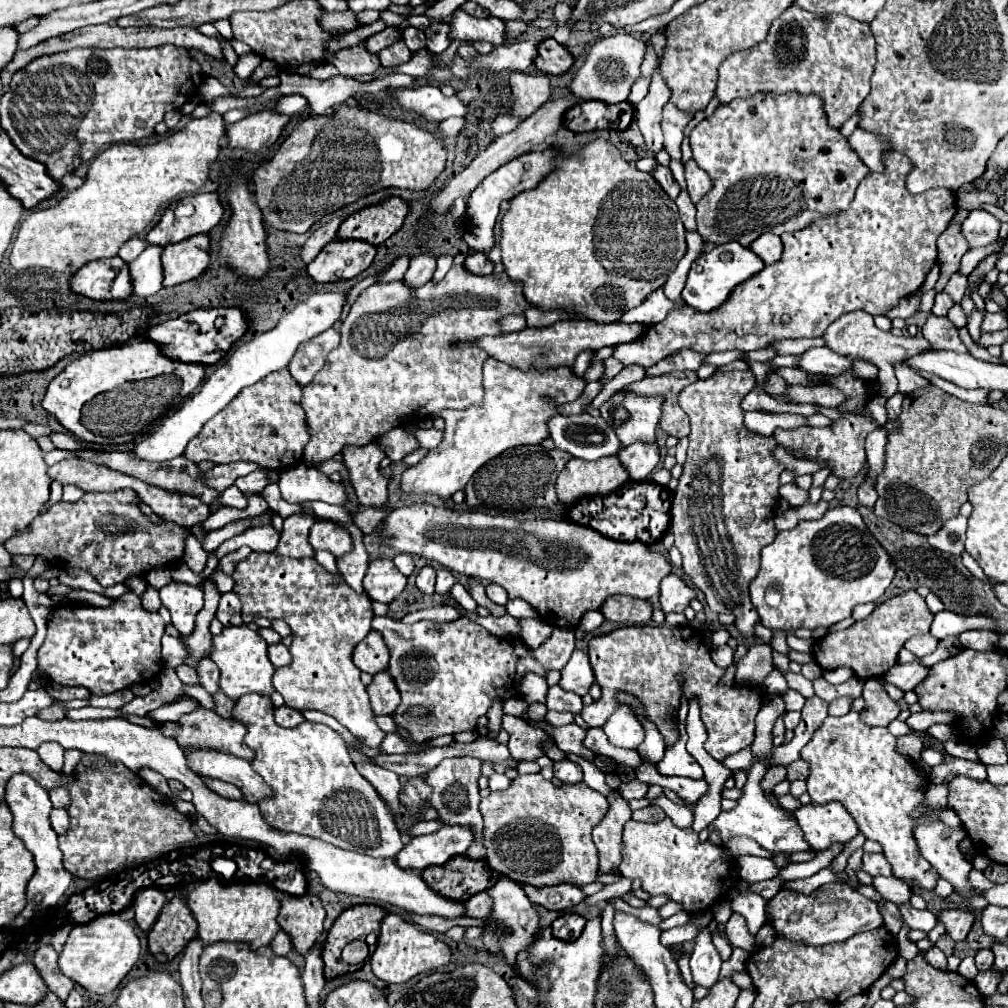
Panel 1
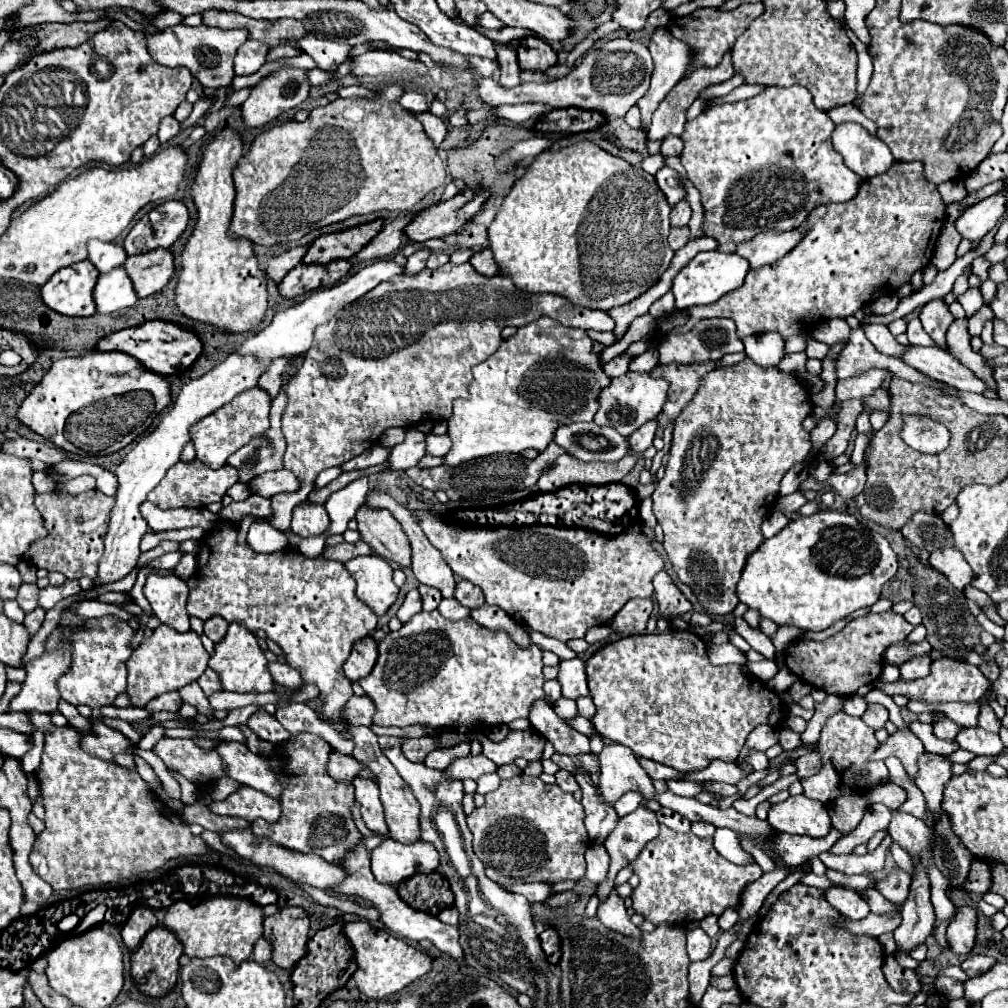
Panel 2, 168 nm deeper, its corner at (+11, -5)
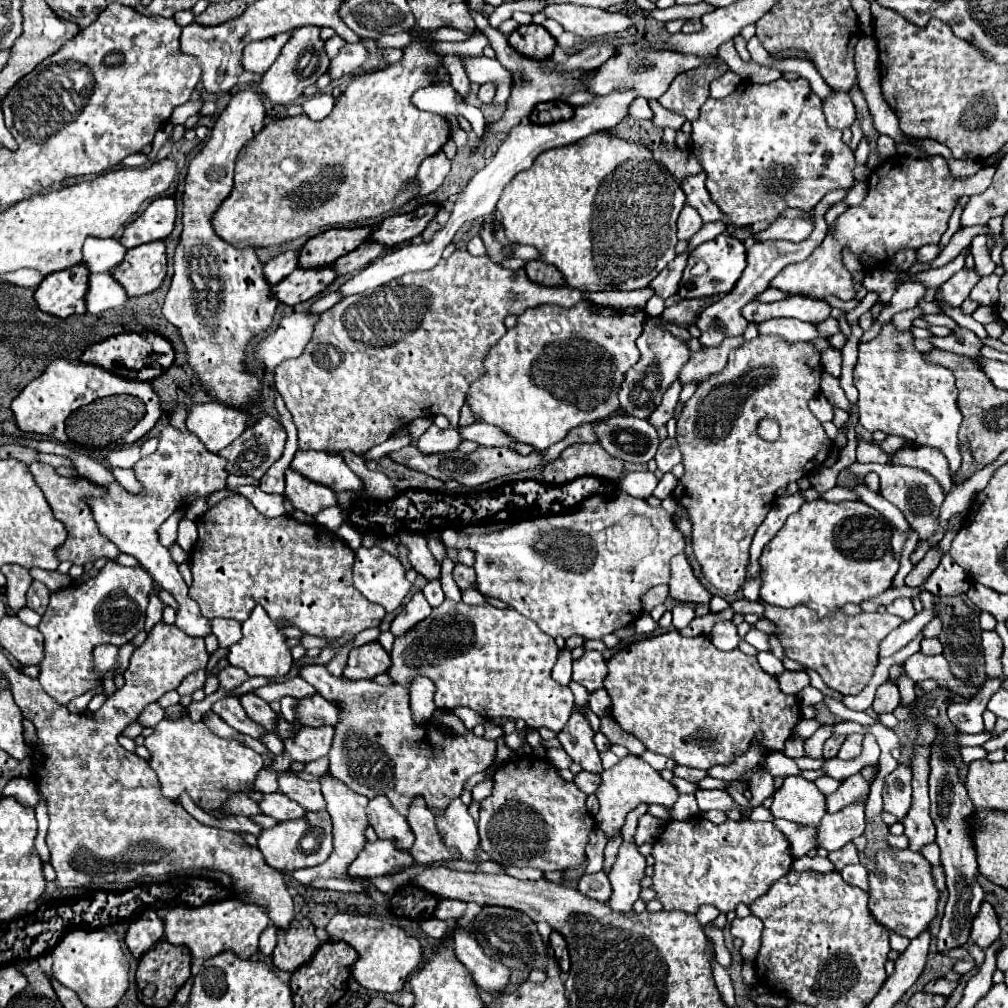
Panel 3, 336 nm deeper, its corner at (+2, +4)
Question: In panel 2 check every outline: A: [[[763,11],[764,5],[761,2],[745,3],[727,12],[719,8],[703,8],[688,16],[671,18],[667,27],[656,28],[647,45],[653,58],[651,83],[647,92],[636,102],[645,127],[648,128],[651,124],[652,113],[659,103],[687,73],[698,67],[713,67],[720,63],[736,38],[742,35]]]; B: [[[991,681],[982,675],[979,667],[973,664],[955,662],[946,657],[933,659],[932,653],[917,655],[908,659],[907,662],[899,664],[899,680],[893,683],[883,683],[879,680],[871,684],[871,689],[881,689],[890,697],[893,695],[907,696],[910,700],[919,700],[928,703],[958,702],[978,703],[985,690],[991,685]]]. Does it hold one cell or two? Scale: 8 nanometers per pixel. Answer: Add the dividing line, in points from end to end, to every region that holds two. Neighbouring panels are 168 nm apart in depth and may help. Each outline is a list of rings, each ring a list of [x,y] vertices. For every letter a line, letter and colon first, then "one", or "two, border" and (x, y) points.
A: two, border (666, 29), (682, 39), (694, 51), (693, 62), (689, 66), (688, 72)
B: two, border (933, 659), (928, 673), (923, 677), (910, 680), (899, 679)

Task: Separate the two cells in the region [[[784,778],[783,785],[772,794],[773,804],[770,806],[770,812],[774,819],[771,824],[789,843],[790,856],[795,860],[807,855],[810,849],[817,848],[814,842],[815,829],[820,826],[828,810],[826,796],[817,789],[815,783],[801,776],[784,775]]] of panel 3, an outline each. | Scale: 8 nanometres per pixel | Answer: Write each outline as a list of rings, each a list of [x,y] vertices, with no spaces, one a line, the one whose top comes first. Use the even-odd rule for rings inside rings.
[[[784,775],[783,785],[773,795],[770,812],[774,818],[818,828],[828,814],[826,796],[815,783],[801,776]]]
[[[774,818],[771,824],[774,825],[774,828],[777,828],[777,832],[780,832],[789,843],[790,856],[794,860],[807,855],[810,849],[817,848],[814,842],[814,828],[778,818]]]

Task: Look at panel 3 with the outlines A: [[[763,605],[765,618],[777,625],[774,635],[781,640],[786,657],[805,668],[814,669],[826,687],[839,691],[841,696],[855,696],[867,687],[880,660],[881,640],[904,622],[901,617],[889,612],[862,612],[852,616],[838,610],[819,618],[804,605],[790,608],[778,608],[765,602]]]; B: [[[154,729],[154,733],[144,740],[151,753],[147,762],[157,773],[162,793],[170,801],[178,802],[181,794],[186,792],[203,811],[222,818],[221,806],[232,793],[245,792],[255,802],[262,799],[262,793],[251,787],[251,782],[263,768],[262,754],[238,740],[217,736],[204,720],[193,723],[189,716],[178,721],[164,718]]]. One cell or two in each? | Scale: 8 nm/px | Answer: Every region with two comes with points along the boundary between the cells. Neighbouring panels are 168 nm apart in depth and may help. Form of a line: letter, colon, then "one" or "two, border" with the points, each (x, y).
A: one
B: one

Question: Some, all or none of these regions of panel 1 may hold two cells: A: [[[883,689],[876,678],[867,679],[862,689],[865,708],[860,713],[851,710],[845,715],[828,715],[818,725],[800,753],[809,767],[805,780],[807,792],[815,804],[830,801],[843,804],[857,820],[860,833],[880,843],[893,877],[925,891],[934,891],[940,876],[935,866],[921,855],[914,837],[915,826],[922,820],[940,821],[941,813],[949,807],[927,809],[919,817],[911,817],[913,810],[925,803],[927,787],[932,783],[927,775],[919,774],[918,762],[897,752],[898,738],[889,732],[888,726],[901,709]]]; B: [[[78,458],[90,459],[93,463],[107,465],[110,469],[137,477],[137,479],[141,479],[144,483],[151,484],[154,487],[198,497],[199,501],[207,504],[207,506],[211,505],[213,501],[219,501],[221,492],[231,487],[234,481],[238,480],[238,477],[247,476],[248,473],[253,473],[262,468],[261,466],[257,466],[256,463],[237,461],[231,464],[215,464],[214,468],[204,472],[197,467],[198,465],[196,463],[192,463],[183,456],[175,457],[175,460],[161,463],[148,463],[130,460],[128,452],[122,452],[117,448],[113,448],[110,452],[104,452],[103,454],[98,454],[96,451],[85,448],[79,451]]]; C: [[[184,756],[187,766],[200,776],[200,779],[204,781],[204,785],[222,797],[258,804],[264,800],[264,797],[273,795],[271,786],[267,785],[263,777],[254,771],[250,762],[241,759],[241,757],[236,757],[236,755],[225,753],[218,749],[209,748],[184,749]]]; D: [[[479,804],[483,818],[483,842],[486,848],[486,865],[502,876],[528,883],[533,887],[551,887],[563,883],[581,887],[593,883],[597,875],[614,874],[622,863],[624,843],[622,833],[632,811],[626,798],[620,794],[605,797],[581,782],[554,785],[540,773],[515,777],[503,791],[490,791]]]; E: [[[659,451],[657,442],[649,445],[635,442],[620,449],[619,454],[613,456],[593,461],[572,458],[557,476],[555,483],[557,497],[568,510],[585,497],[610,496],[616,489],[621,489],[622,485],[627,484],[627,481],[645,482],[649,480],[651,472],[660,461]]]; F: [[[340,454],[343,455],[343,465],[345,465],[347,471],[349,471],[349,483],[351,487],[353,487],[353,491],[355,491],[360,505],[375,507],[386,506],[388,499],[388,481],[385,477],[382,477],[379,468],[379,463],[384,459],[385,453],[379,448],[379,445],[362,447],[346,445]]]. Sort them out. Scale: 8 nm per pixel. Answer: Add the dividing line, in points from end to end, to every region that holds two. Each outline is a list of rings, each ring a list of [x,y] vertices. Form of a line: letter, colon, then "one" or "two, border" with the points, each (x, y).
A: two, border (860, 713), (859, 718), (866, 724), (870, 726), (885, 726), (887, 728)
B: two, border (204, 472), (204, 482), (220, 493)
C: two, border (199, 775), (202, 773), (231, 782), (240, 790), (244, 799)
D: two, border (608, 797), (607, 810), (591, 831), (591, 838), (597, 850), (597, 868), (600, 872)
E: two, border (616, 455), (623, 467), (630, 479)
F: one

